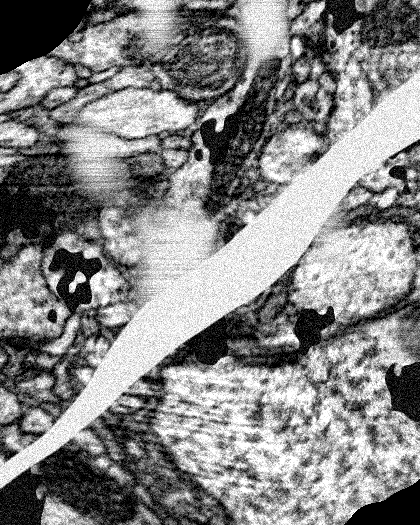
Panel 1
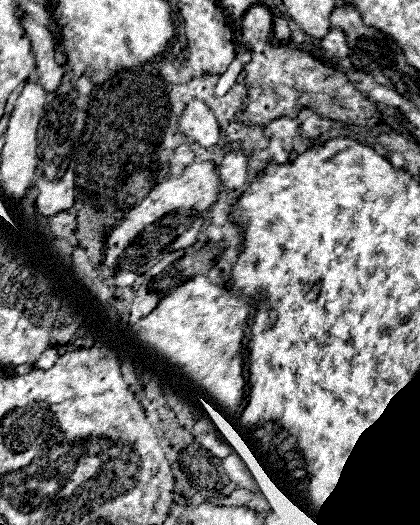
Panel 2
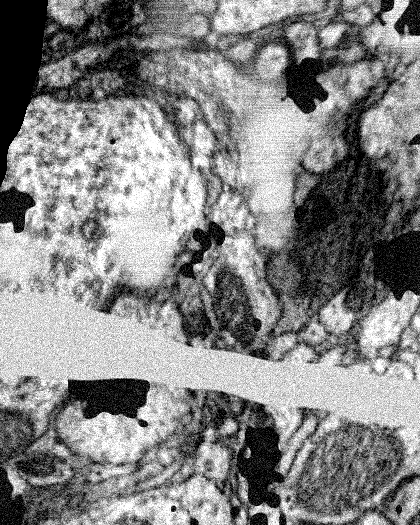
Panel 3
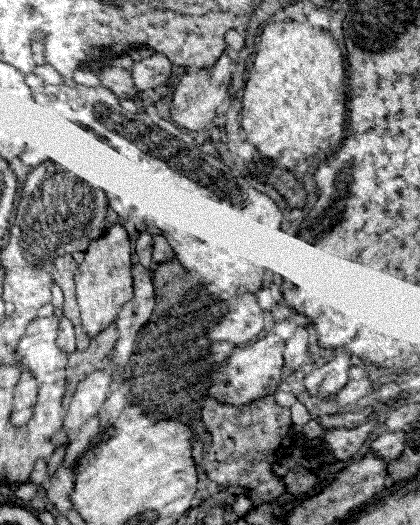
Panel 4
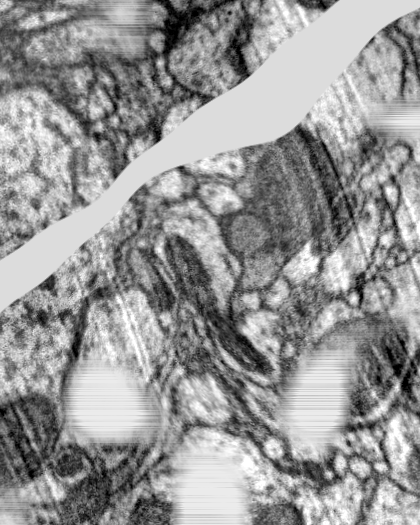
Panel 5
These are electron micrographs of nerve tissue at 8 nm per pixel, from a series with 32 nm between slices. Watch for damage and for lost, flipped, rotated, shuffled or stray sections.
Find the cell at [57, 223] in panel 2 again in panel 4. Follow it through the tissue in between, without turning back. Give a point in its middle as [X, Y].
[143, 249]

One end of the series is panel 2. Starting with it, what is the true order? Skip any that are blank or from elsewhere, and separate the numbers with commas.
2, 3, 5, 4, 1

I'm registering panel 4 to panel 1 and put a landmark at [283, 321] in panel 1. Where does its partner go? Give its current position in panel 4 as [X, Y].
[308, 178]

